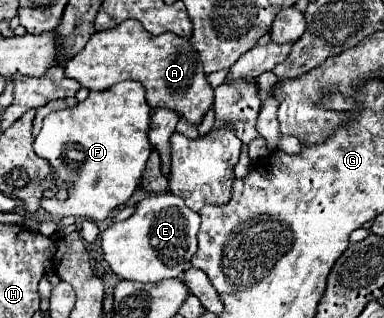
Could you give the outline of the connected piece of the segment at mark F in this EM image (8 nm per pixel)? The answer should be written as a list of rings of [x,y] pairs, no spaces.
[[[121,81],[105,91],[91,91],[89,97],[63,111],[55,111],[43,119],[41,133],[35,137],[35,153],[49,161],[53,173],[71,185],[69,199],[65,201],[43,201],[41,207],[49,211],[51,221],[57,223],[57,231],[63,229],[61,219],[65,217],[83,217],[89,221],[103,221],[107,219],[117,207],[125,205],[127,199],[133,195],[137,185],[141,183],[141,175],[145,163],[151,153],[151,145],[147,145],[147,131],[151,123],[151,109],[145,101],[145,89],[137,81]]]

